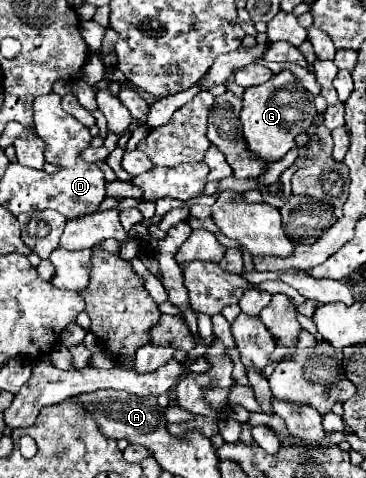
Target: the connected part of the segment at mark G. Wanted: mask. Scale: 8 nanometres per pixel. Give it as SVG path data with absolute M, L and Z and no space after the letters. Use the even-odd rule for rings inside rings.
M288 69L272 75L272 79L264 85L248 87L242 97L240 111L242 131L248 149L268 165L280 161L292 147L296 147L296 137L312 125L314 113L314 95L304 91L300 81Z

